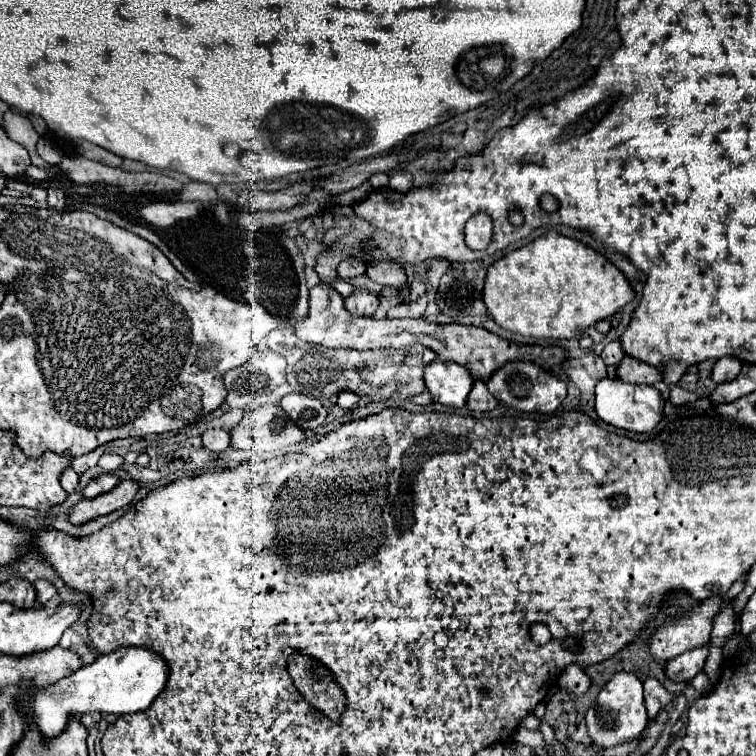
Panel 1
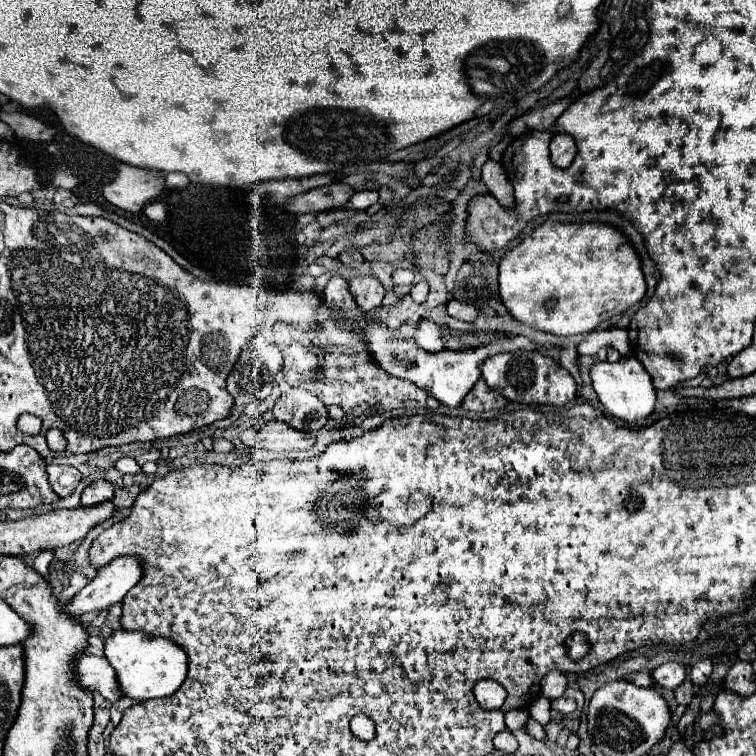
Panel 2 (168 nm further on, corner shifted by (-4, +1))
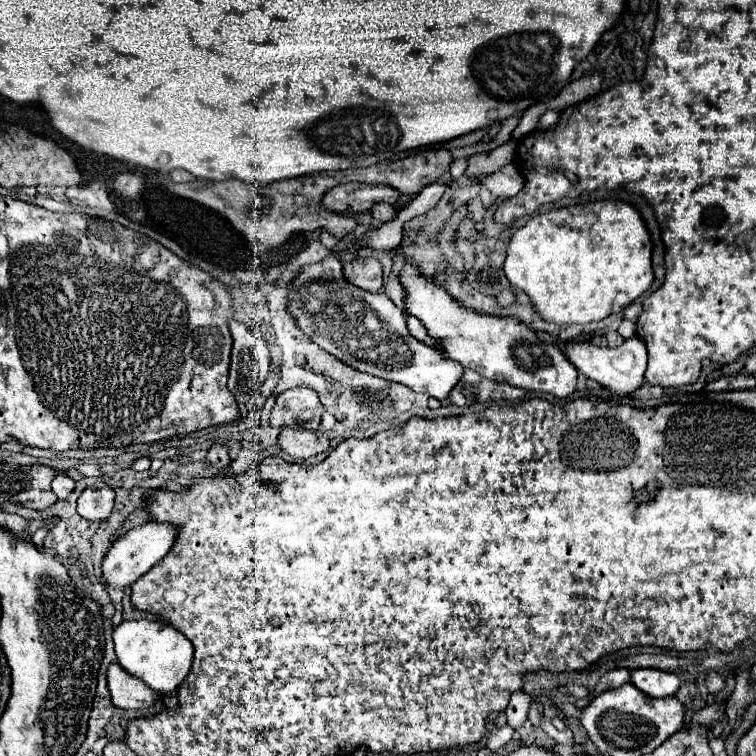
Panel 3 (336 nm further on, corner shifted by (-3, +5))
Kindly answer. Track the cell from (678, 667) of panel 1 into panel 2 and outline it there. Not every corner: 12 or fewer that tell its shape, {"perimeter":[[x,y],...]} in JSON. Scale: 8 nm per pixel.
{"perimeter":[[668,662],[652,672],[652,678],[674,690],[686,678],[686,666]]}

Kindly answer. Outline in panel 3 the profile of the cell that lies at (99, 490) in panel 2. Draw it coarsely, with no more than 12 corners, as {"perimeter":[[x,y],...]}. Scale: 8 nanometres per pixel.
{"perimeter":[[105,484],[79,496],[77,512],[91,522],[107,520],[115,492]]}

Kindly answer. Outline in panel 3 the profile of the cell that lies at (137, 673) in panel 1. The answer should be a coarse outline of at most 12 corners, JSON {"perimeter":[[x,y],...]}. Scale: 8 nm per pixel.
{"perimeter":[[121,622],[121,666],[161,694],[179,688],[193,644],[171,624]]}

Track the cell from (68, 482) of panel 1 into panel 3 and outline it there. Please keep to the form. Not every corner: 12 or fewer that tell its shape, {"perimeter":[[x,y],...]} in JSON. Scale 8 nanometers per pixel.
{"perimeter":[[65,474],[53,480],[53,492],[61,500],[75,488],[75,482]]}

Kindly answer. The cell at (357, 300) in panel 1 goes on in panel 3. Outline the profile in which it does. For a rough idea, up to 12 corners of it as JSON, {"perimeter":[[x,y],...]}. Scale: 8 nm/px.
{"perimeter":[[373,256],[345,262],[345,280],[379,292],[381,262]]}

